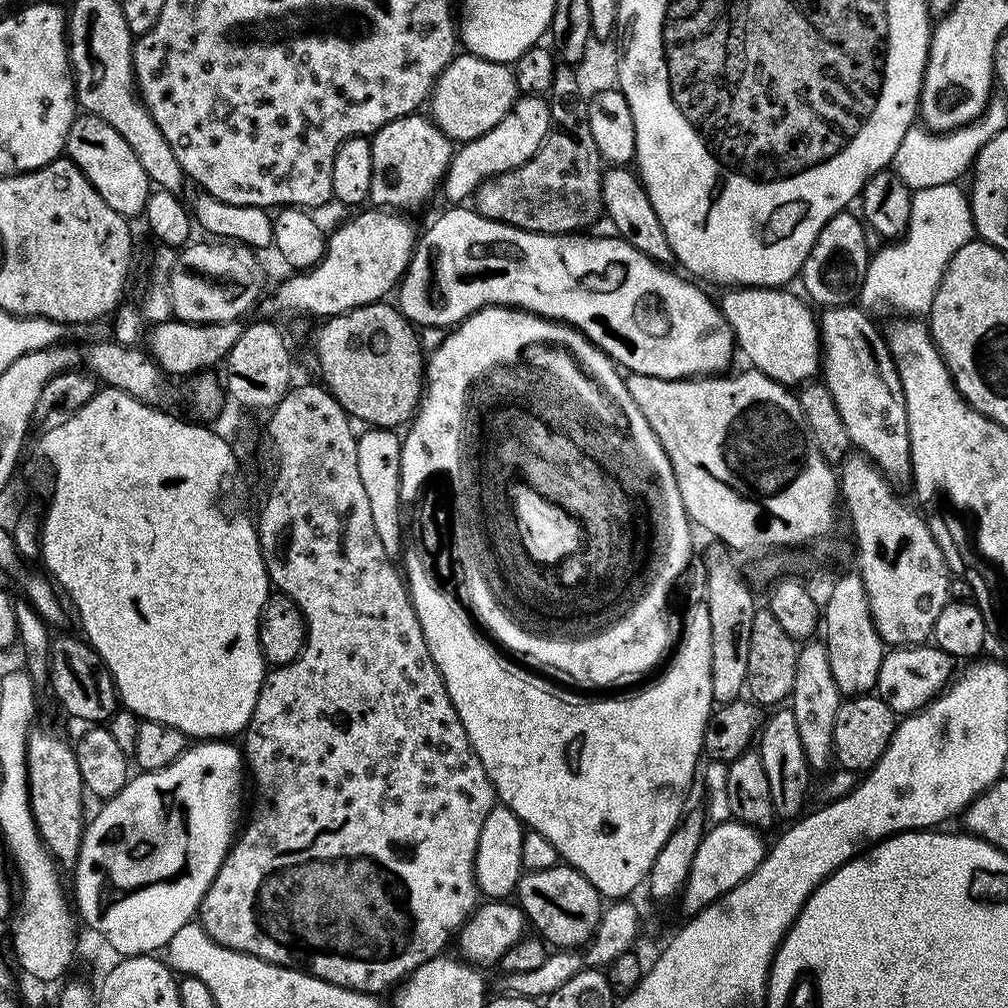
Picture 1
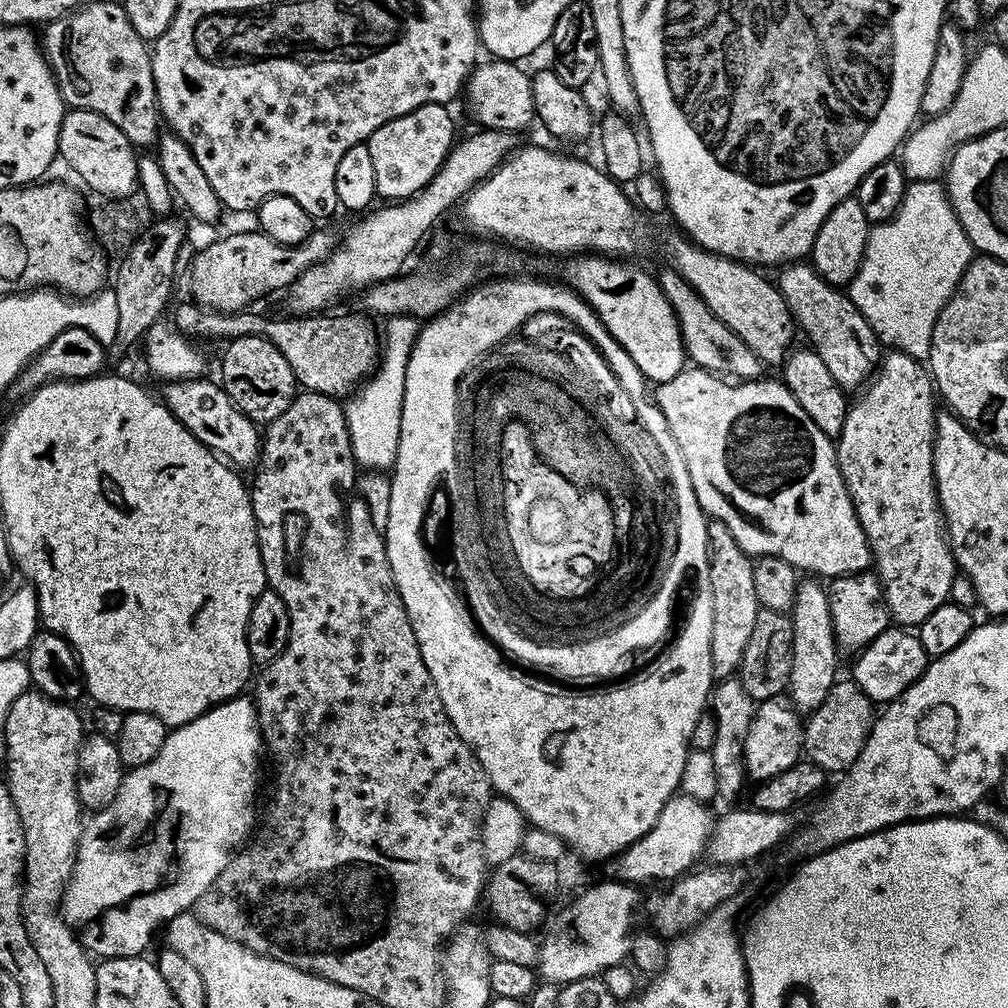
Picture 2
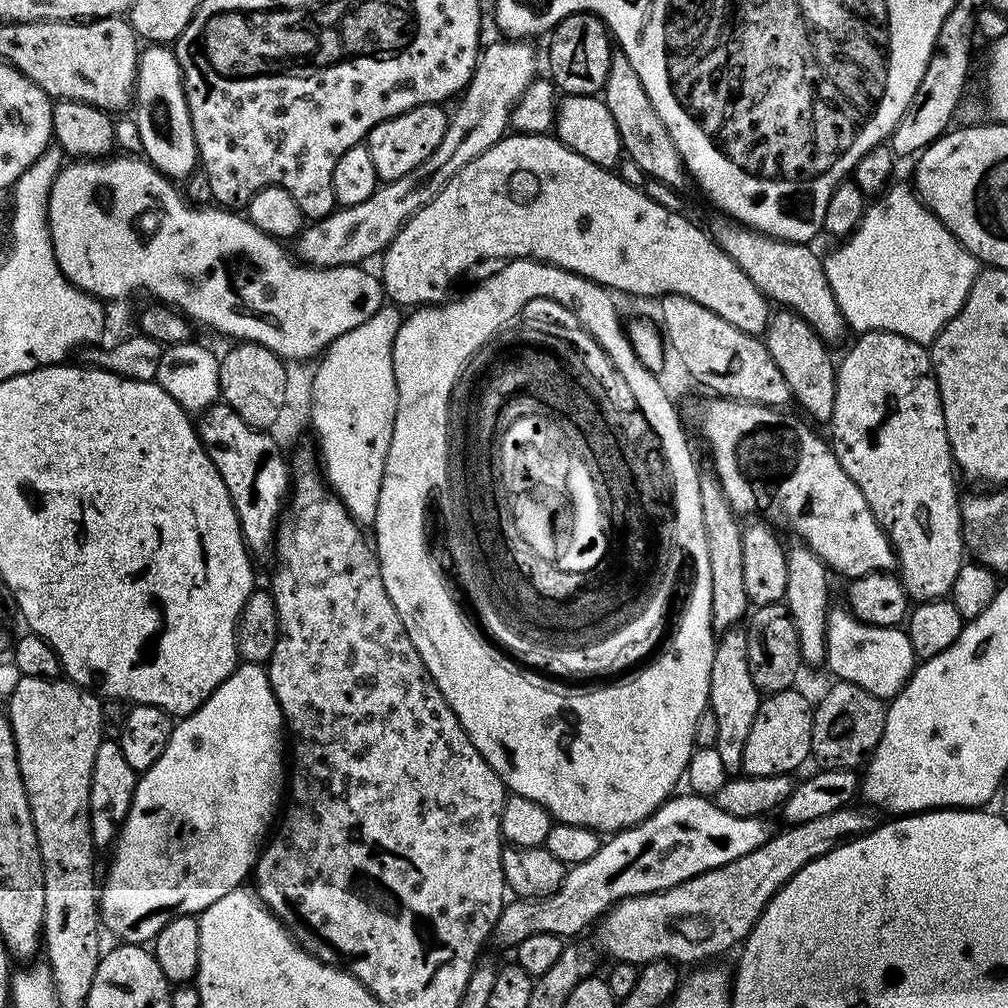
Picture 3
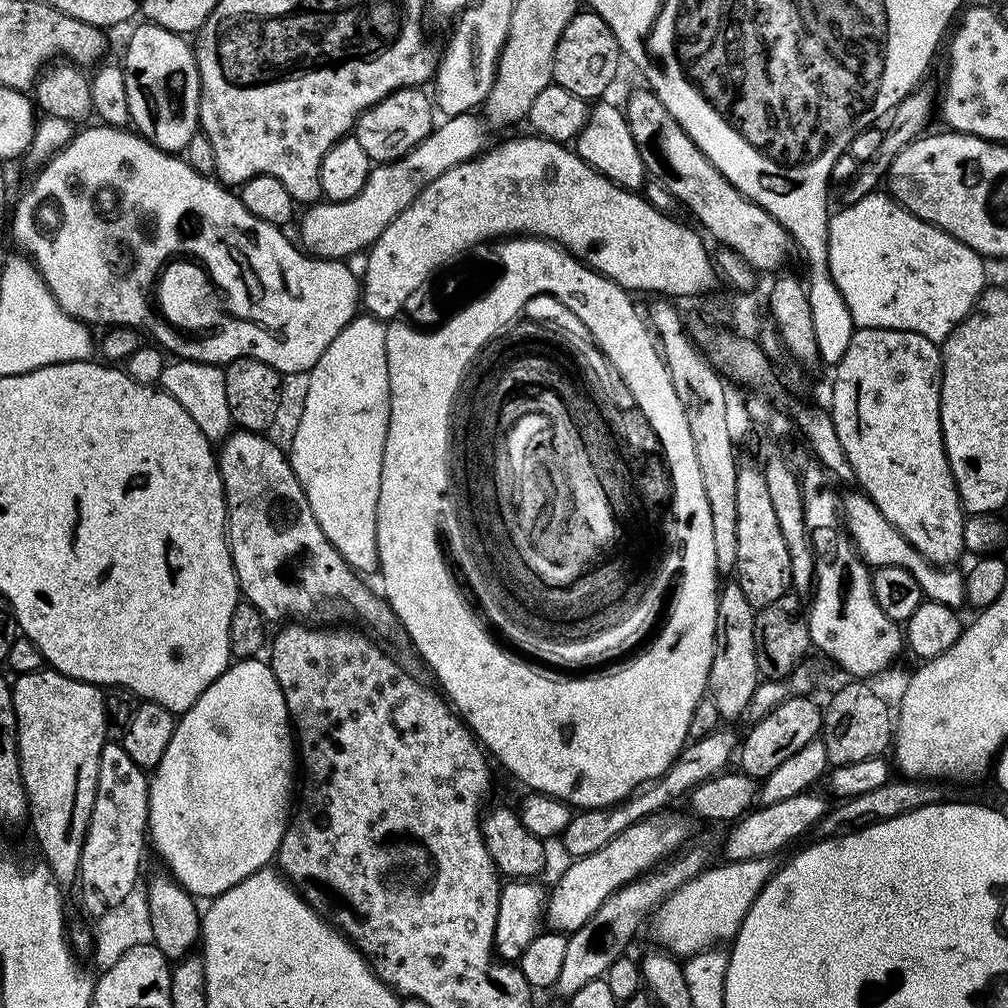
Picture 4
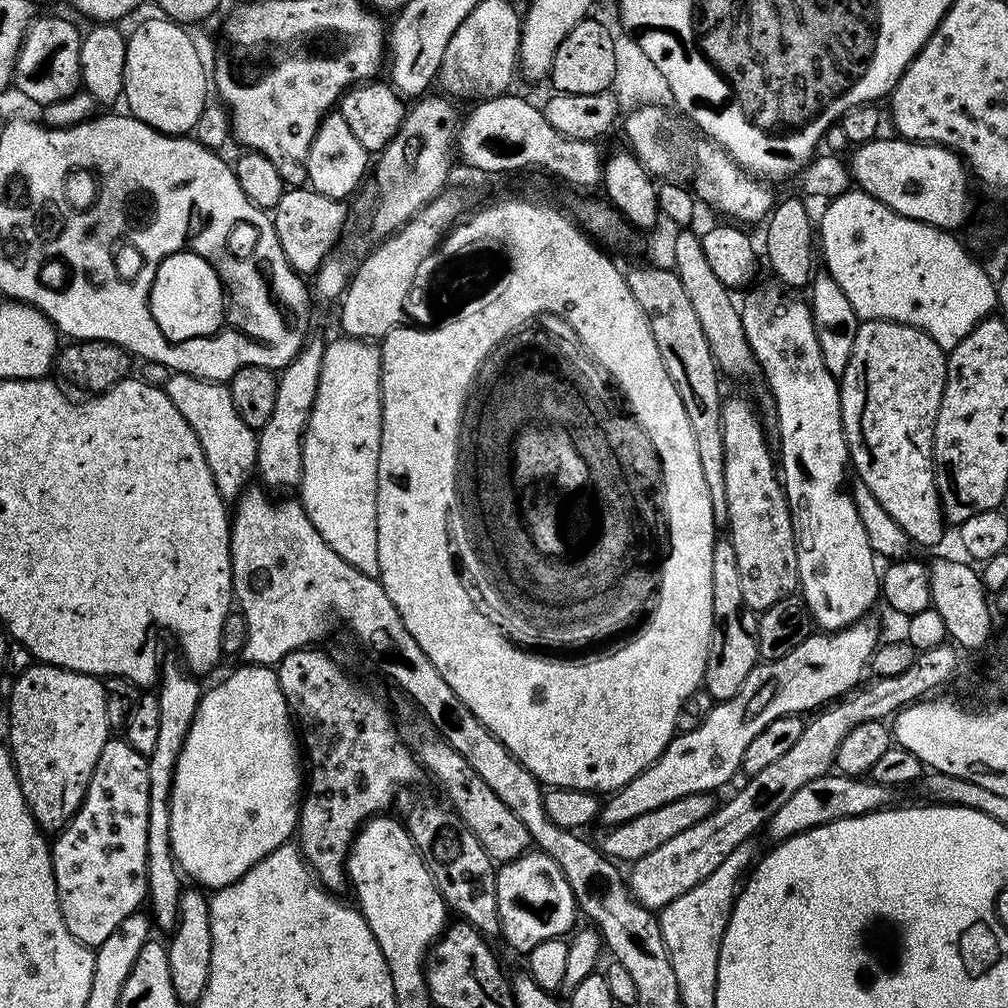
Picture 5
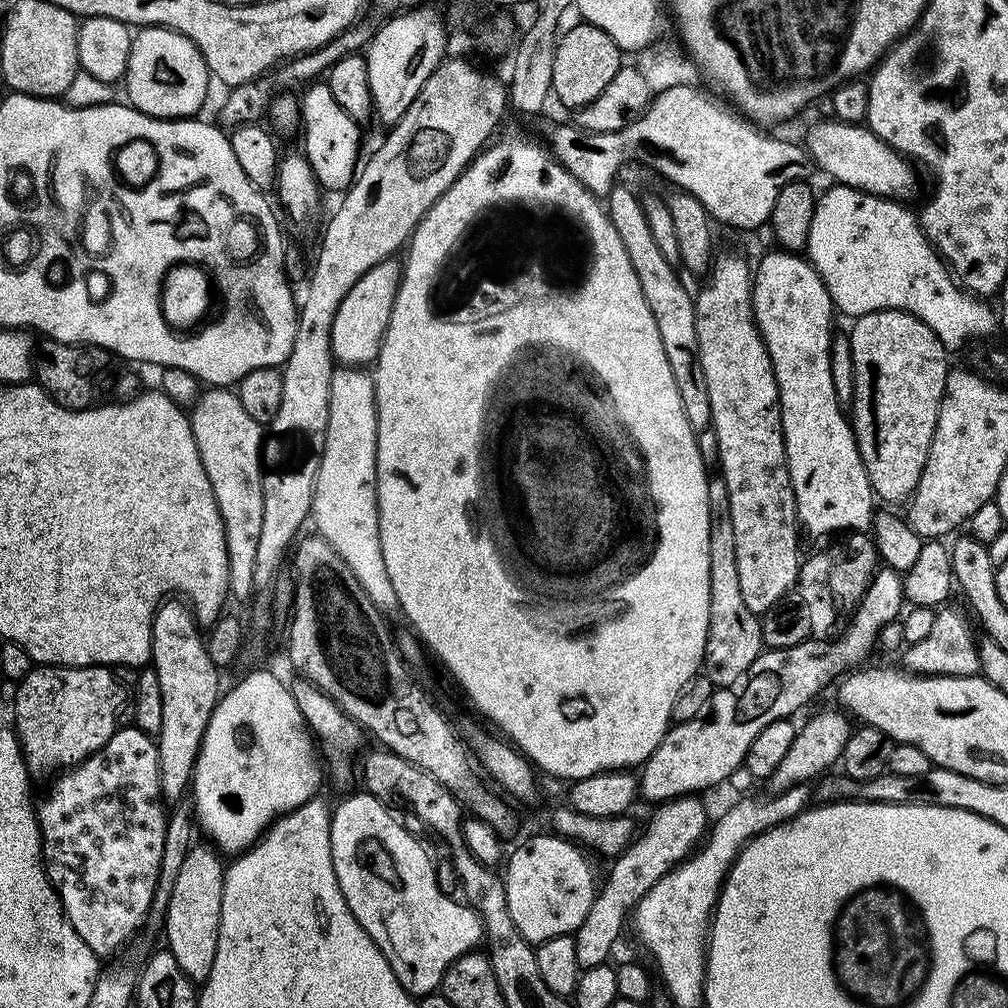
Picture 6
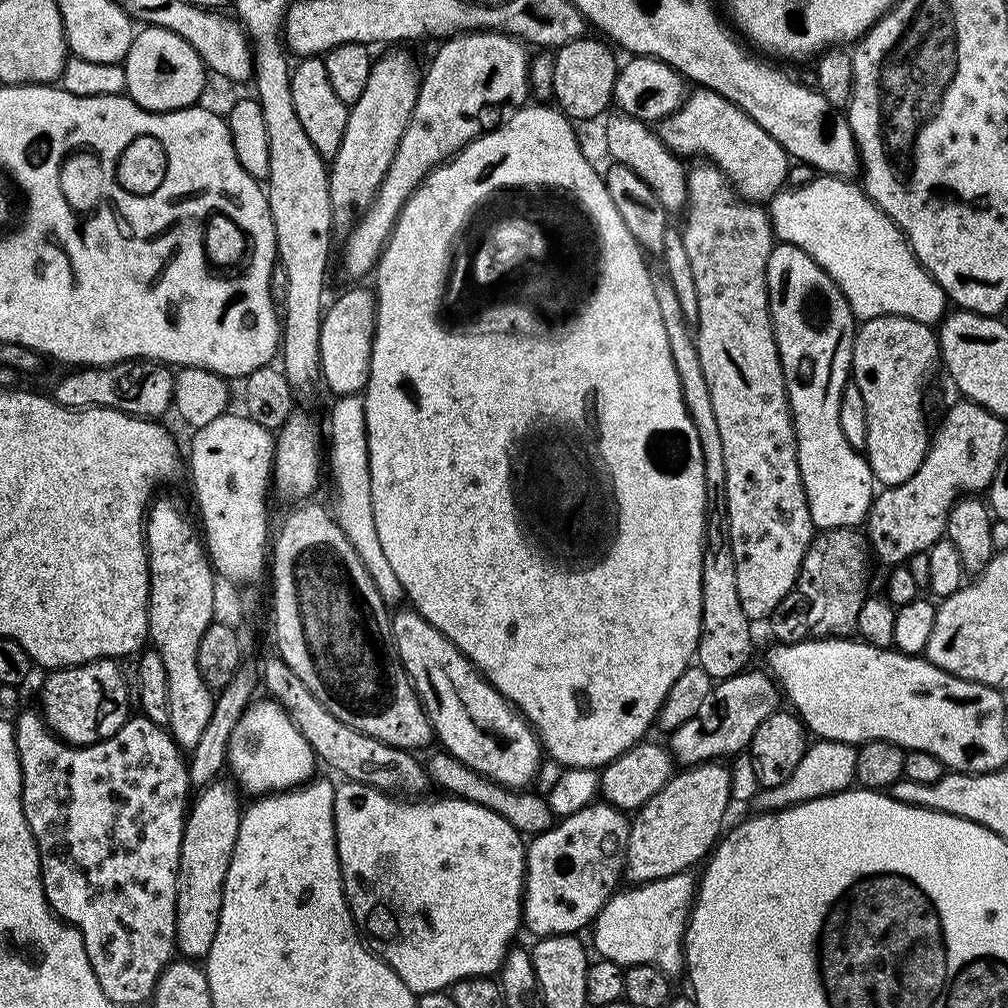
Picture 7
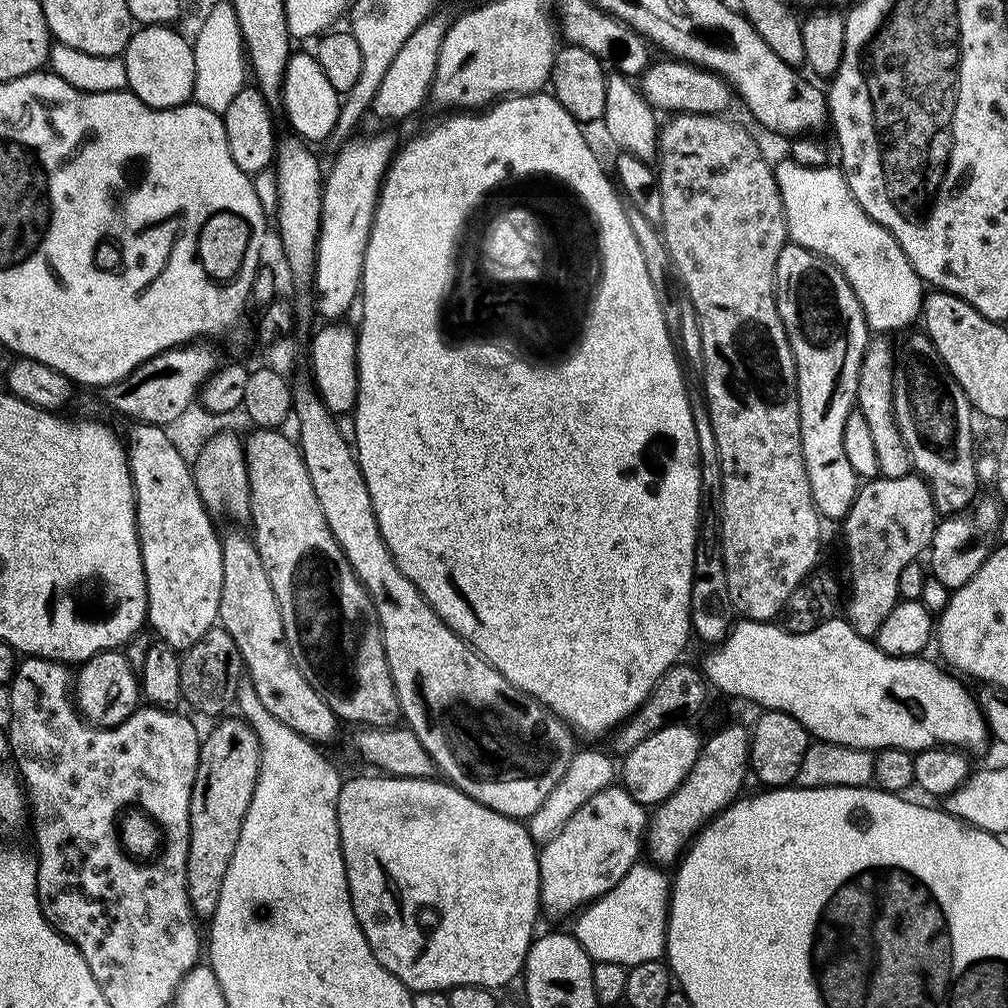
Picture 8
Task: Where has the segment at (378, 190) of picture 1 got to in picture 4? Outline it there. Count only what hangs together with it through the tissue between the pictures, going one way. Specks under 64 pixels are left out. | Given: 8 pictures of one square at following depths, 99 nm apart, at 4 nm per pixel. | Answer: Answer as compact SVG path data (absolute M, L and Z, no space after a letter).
M423 87L399 88L385 100L378 102L356 119L354 135L358 146L366 150L369 161L390 164L403 158L412 148L418 146L434 129L433 97Z

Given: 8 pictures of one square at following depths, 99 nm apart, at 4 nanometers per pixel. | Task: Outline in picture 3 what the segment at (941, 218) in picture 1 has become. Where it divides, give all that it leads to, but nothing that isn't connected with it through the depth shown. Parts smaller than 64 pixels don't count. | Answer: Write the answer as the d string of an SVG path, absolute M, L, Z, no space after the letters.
M893 183L883 195L873 199L865 207L864 216L860 219L860 224L847 238L841 239L837 244L840 245L829 256L825 255L823 257L824 269L826 270L826 278L830 282L830 290L834 290L834 298L844 315L845 325L851 331L853 328L853 333L856 334L861 332L893 332L894 334L902 334L902 338L910 338L914 342L930 346L936 340L936 335L950 322L950 318L954 318L954 314L958 314L962 310L962 306L966 302L966 294L970 294L970 286L974 286L974 278L978 271L976 257L970 255L956 241L954 234L950 234L950 230L946 230L944 223L921 202L911 183Z

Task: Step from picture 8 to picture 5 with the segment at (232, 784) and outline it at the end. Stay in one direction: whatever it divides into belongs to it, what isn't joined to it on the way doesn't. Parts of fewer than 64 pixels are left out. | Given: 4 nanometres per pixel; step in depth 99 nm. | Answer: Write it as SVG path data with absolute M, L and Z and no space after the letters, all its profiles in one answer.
M185 887L180 893L178 922L170 933L172 941L167 941L166 944L170 962L170 982L174 986L174 994L181 1006L197 1004L206 990L206 982L210 982L212 935L210 934L209 897L199 887L191 887Z

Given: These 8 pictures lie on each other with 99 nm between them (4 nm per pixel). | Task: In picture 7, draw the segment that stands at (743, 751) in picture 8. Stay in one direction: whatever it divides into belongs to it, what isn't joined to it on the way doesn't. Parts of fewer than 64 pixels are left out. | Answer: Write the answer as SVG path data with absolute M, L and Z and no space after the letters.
M708 760L677 771L650 802L636 809L630 820L624 859L623 879L629 885L695 869L695 864L699 865L716 847L725 831L724 815L732 800L732 772L724 764Z

